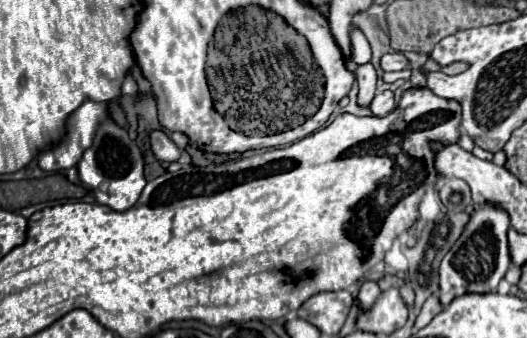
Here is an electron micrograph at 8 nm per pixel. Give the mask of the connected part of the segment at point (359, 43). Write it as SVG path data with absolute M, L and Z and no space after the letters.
M352 25L350 37L352 37L352 57L354 57L354 61L360 63L360 65L368 63L370 61L370 45L368 45L364 33L356 25Z

